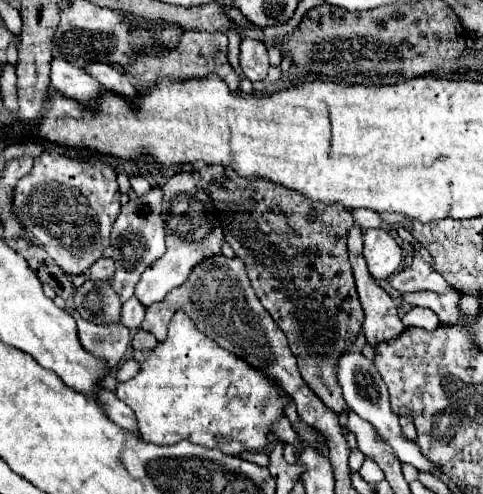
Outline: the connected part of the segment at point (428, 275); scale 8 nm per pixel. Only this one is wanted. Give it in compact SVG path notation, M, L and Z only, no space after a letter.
M414 258L410 266L406 266L402 272L390 276L387 281L400 292L416 292L416 290L434 290L434 292L446 292L452 290L446 280L426 262L420 258Z

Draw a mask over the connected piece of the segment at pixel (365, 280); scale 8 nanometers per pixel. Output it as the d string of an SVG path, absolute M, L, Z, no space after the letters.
M352 226L348 232L348 254L350 254L350 262L352 262L352 270L354 270L354 278L356 278L356 288L358 288L358 296L366 314L366 320L362 324L364 334L368 344L376 346L382 340L394 340L396 336L400 336L404 332L404 324L398 318L398 310L396 304L392 302L392 298L376 284L376 280L370 276L366 260L362 256L362 228L360 226Z

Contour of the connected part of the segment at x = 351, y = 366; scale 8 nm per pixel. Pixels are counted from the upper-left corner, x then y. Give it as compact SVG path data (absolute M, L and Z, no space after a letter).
M344 352L338 362L336 362L336 378L338 378L338 384L342 388L342 394L344 394L344 400L348 404L350 410L354 410L360 418L368 420L370 424L374 424L376 432L380 438L384 438L384 442L388 442L392 446L392 450L396 452L396 456L406 462L406 464L412 464L414 468L422 470L422 472L430 472L434 476L442 474L438 466L430 464L430 460L426 460L422 454L420 454L420 448L416 442L410 442L404 438L400 426L398 426L398 416L390 410L390 402L388 402L388 390L386 390L386 384L384 380L380 378L376 366L362 354L362 352Z

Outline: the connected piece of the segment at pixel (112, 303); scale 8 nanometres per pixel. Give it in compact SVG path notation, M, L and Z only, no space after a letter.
M86 280L84 286L80 286L76 290L76 294L88 294L96 290L100 296L102 296L102 310L94 316L94 322L96 324L112 324L112 322L120 322L120 298L118 294L110 288L110 282L108 280L98 280L98 282L92 282L92 280Z

